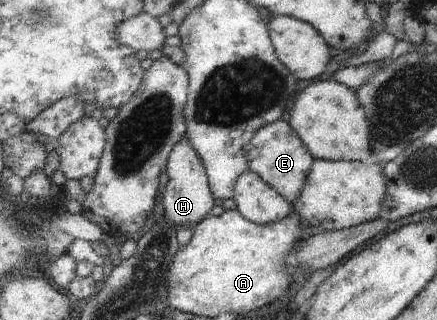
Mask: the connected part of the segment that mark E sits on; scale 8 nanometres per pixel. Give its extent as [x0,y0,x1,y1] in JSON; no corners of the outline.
[246,120,315,204]

